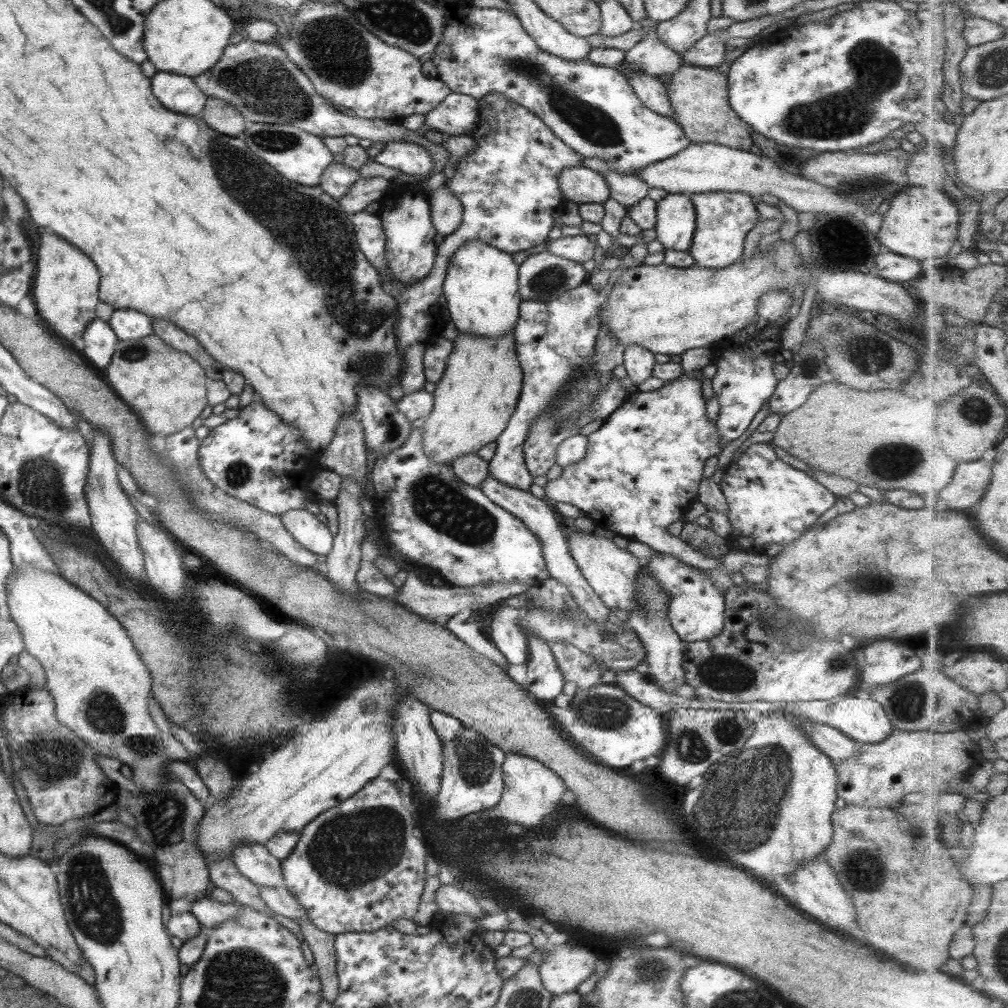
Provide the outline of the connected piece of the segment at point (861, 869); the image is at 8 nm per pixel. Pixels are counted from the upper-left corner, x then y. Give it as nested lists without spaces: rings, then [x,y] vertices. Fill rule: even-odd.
[[[845,805],[841,809],[834,808],[830,823],[832,840],[821,856],[837,876],[841,888],[851,897],[857,934],[919,972],[954,966],[950,956],[951,936],[963,927],[975,894],[973,886],[961,878],[953,860],[919,860],[915,846],[907,848],[907,834],[911,844],[913,836],[915,842],[929,842],[929,832],[918,830],[918,819],[901,812],[900,808]],[[899,814],[907,816],[911,820],[909,824],[915,828]]]

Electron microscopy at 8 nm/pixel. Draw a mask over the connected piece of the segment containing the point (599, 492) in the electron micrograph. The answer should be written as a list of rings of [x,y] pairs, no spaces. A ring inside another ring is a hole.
[[[686,373],[675,380],[665,381],[653,392],[636,391],[627,395],[623,402],[607,415],[597,430],[586,436],[585,456],[561,469],[555,480],[547,481],[544,489],[546,500],[575,506],[602,530],[642,542],[657,553],[670,554],[683,564],[703,570],[720,567],[722,558],[705,556],[693,550],[678,536],[667,533],[667,525],[675,522],[696,502],[699,481],[705,461],[721,452],[720,436],[716,421],[707,418],[702,398],[701,383],[693,373]]]

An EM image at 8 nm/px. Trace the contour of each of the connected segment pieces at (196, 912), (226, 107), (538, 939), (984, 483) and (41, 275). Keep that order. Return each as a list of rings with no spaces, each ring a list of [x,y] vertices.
[[[201,896],[191,902],[189,913],[197,919],[203,928],[210,930],[219,926],[224,920],[238,916],[240,910],[242,910],[242,905],[235,900],[221,903],[208,898],[208,896]]]
[[[206,97],[199,117],[209,129],[229,136],[241,136],[246,123],[231,104],[217,97]]]
[[[516,911],[516,913],[517,916],[513,916],[515,920],[509,919],[505,928],[507,931],[526,932],[530,936],[530,943],[534,946],[535,950],[545,951],[543,958],[541,958],[541,964],[538,966],[539,980],[542,982],[543,988],[548,990],[552,996],[567,994],[567,992],[576,992],[575,988],[594,973],[595,962],[601,956],[584,948],[577,948],[571,945],[552,945],[548,943],[547,934],[540,931],[539,927],[529,926],[523,915],[519,911]]]
[[[961,462],[952,478],[953,482],[938,492],[937,502],[941,503],[943,508],[971,510],[971,506],[979,504],[979,500],[987,492],[992,478],[991,462]]]
[[[35,231],[35,259],[33,261],[32,293],[37,316],[57,338],[67,341],[74,352],[83,348],[83,332],[95,319],[98,300],[99,271],[88,256],[77,247],[49,231]]]

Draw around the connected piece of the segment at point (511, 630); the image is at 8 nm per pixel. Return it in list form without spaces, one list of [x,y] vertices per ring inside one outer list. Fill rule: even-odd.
[[[502,606],[492,615],[486,634],[508,664],[525,664],[527,651],[525,634],[517,622],[519,612],[515,608]]]

